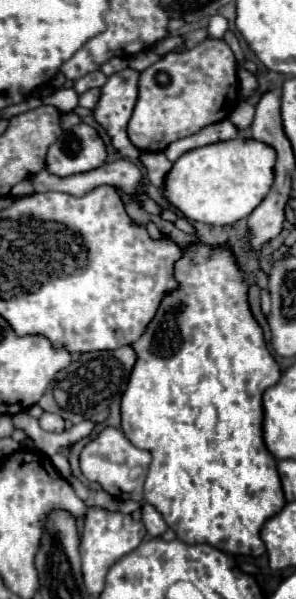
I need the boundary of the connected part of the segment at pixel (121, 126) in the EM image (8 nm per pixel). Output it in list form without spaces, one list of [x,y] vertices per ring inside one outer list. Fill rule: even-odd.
[[[123,69],[107,79],[101,87],[101,99],[93,109],[95,121],[107,131],[111,145],[127,159],[137,159],[139,149],[127,137],[127,123],[131,119],[137,101],[137,79],[139,73]]]

